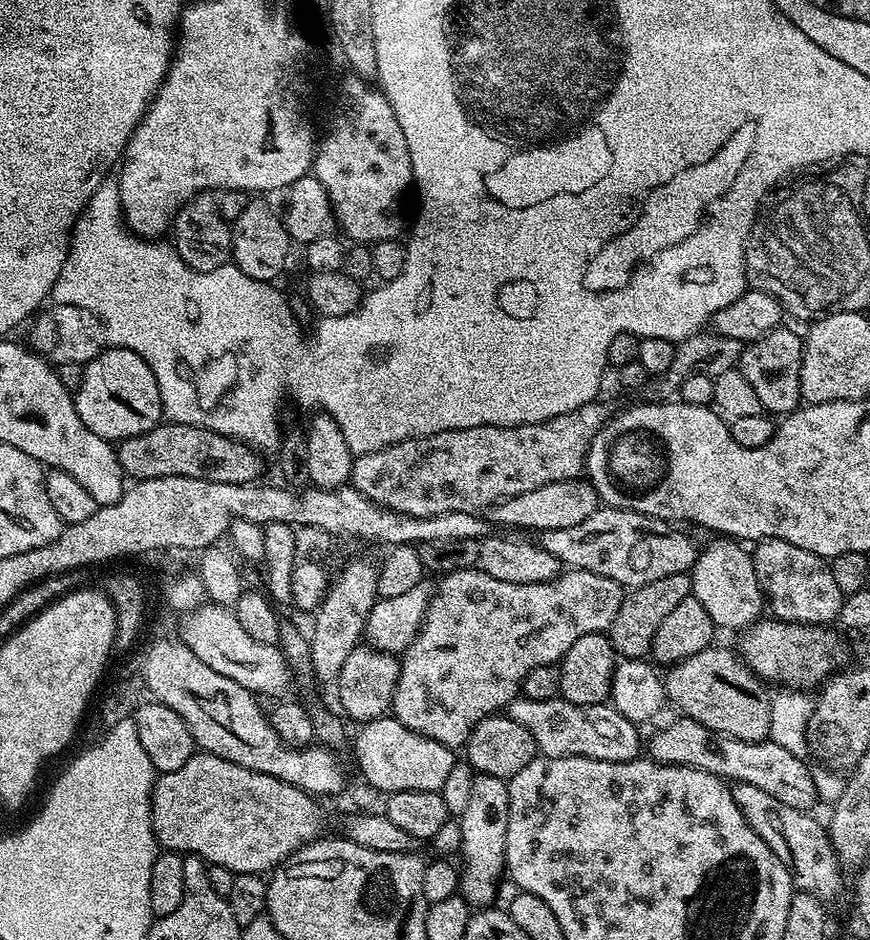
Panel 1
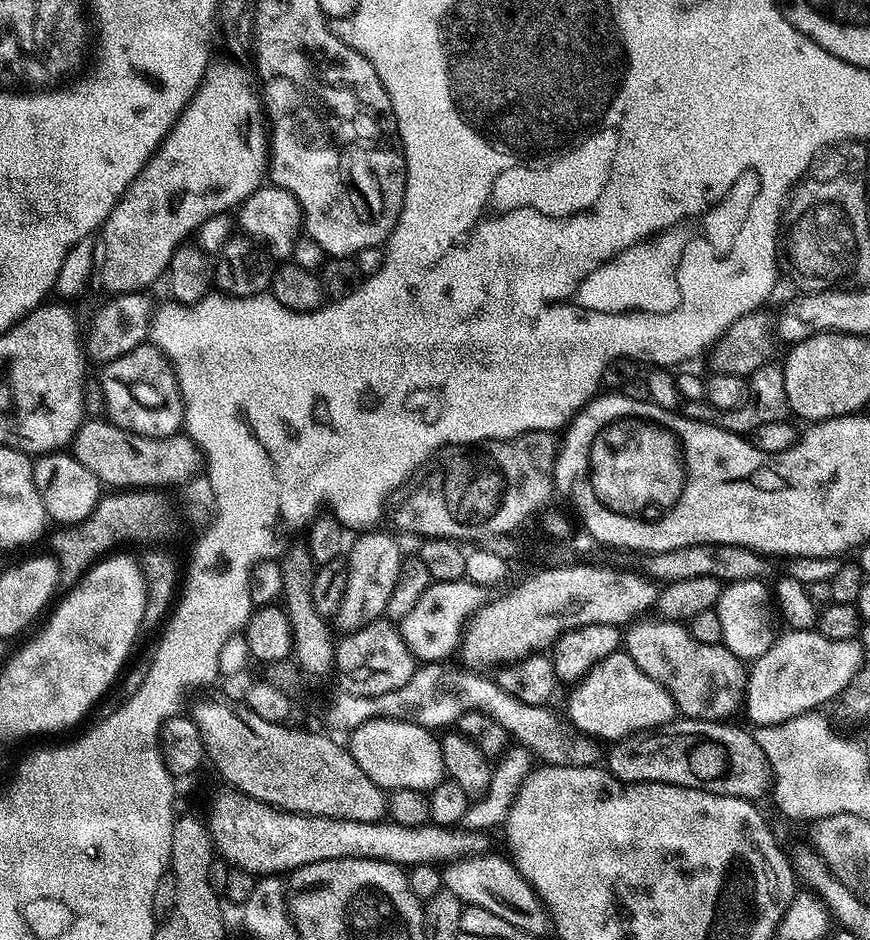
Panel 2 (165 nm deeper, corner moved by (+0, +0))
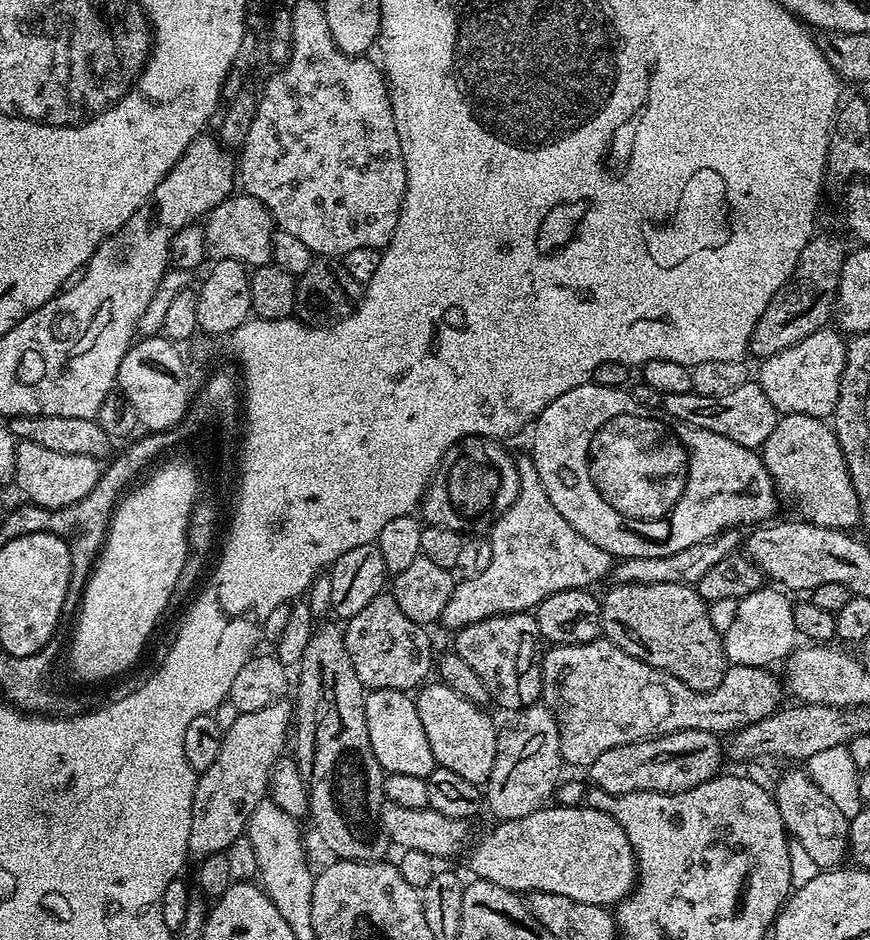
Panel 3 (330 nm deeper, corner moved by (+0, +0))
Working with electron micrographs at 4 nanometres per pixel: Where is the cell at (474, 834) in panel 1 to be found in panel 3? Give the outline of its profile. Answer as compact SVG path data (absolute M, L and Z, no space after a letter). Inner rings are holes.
M425 683L415 693L414 699L418 718L422 718L422 726L426 730L426 742L430 742L437 765L454 770L454 774L466 778L466 782L484 786L490 778L497 753L497 722L484 713L481 705L462 698L462 694L455 692L449 684L432 683Z

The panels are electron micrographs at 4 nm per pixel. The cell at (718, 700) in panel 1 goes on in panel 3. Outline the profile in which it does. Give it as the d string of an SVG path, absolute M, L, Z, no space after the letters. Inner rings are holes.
M658 582L657 584L616 584L612 586L605 596L602 596L600 606L600 622L602 625L603 635L611 644L618 645L626 654L630 654L639 660L645 660L650 666L654 666L658 670L662 670L666 674L674 674L674 678L678 678L678 682L686 682L686 686L690 686L690 690L698 690L699 692L709 692L714 690L714 686L718 686L722 682L725 672L728 671L730 663L724 652L724 641L721 633L714 630L714 625L710 623L710 614L708 613L708 601L703 600L695 587L690 584L675 584L674 582Z

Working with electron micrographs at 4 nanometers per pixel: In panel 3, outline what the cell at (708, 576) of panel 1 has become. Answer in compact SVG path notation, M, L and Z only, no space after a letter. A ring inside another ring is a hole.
M762 586L753 594L739 601L738 616L733 625L723 633L725 656L731 665L748 665L755 668L771 667L772 663L783 661L795 649L798 633L794 626L793 601L789 595L774 586ZM772 587L772 588L768 588Z

